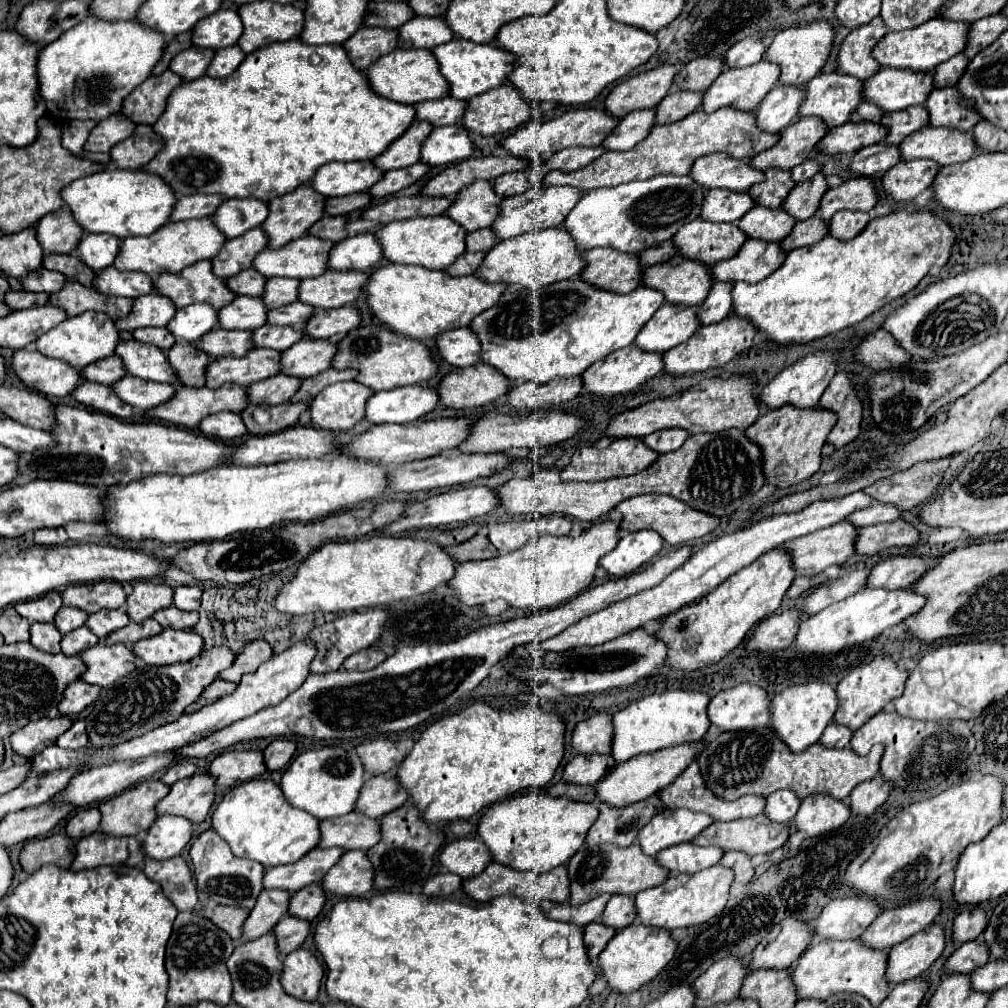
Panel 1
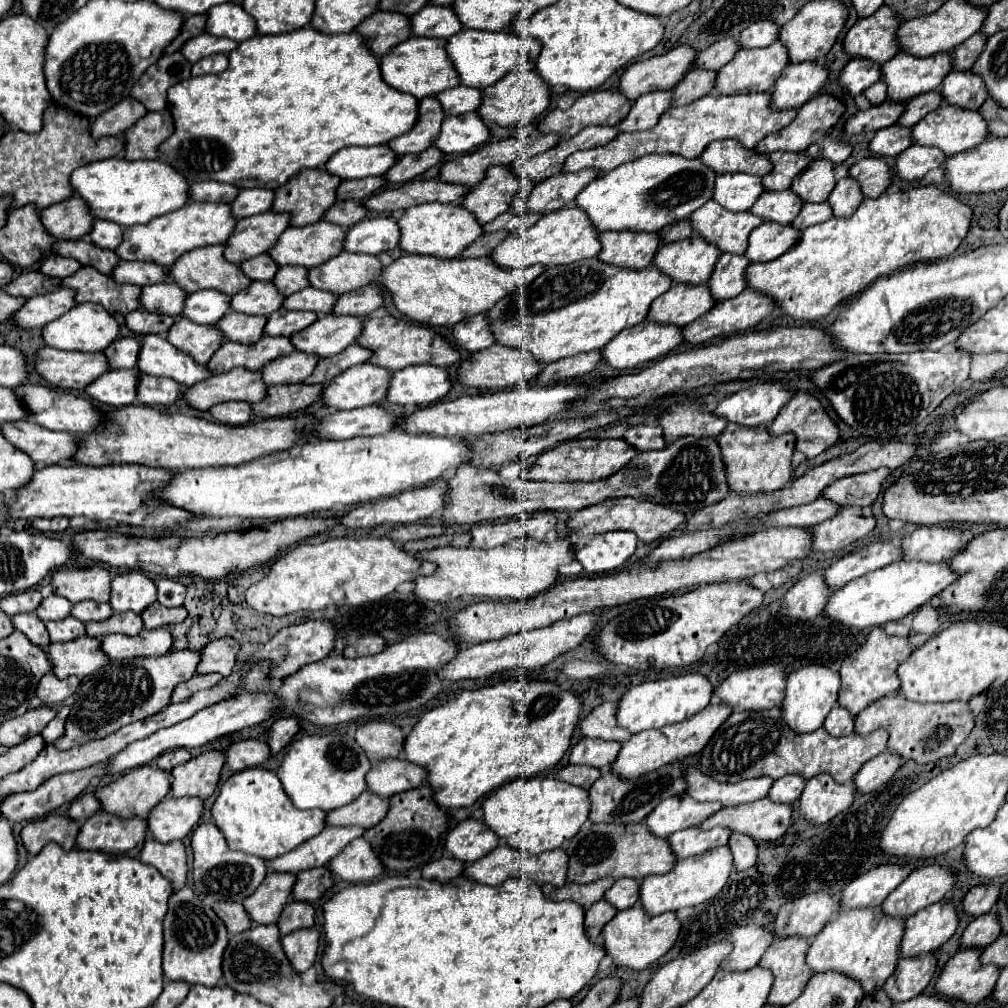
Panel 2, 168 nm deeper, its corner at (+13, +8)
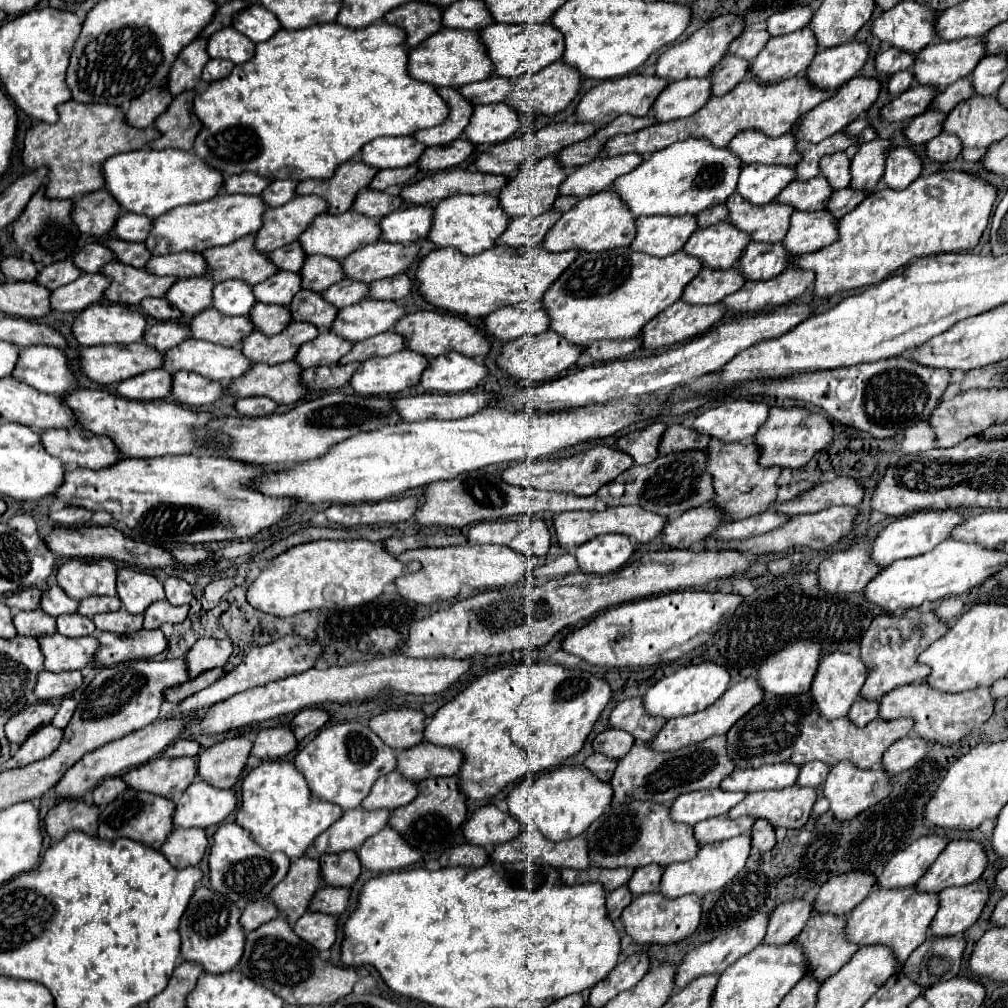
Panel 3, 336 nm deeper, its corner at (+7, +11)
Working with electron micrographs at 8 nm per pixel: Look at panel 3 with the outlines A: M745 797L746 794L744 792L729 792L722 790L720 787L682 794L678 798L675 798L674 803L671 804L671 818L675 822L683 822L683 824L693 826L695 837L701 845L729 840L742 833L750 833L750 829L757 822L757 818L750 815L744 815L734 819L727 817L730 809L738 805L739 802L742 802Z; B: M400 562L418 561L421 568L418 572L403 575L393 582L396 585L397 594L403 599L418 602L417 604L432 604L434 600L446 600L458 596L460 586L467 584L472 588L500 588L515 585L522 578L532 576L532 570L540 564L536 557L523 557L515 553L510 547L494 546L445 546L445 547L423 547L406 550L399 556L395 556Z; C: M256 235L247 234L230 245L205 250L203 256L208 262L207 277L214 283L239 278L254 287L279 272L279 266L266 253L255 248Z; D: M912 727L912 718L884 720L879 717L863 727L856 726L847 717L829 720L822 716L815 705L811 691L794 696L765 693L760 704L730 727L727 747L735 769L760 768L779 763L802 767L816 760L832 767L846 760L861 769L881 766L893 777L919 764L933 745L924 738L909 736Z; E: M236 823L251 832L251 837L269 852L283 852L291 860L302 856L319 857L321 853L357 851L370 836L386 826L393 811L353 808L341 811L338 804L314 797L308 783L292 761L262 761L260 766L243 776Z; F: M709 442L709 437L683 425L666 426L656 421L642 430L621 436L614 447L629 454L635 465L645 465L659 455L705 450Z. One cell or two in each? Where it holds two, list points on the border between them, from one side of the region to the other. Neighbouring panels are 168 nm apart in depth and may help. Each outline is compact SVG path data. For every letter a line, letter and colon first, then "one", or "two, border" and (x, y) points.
A: two, border (726, 814), (702, 819), (694, 826)
B: one
C: one
D: two, border (908, 736), (900, 737), (885, 750), (881, 757), (880, 765)
E: two, border (343, 811), (340, 817), (314, 841), (305, 854)
F: two, border (667, 426), (658, 442), (658, 455)

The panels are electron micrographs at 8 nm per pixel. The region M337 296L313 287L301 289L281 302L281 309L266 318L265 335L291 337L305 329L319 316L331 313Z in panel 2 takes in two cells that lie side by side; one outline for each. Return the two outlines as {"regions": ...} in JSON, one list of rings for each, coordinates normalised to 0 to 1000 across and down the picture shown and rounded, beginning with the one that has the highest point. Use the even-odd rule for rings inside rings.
{"regions":[[[[311,285],[299,287],[288,295],[283,295],[279,306],[287,309],[310,309],[316,313],[328,311],[334,294],[331,291],[321,290]]],[[[276,307],[264,315],[261,325],[263,332],[289,334],[296,327],[303,326],[314,317],[316,313],[310,309],[287,309]]]]}

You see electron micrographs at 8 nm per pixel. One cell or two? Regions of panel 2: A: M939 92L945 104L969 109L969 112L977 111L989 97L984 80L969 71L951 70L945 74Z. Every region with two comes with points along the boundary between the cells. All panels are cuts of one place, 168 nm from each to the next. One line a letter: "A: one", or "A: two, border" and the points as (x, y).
A: one

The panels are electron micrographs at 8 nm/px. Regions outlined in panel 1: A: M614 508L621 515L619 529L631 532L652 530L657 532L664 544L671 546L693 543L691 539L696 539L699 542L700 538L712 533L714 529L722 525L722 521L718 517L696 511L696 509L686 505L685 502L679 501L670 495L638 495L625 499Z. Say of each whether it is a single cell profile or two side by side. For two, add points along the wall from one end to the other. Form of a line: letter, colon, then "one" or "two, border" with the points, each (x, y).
A: one

